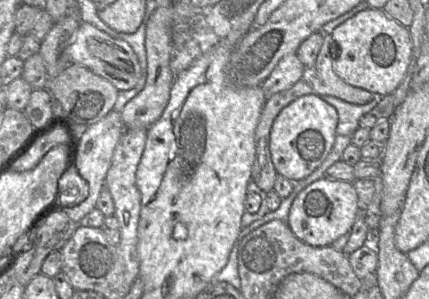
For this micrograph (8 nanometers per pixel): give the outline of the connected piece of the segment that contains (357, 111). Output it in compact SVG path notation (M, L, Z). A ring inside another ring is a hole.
M320 96L325 102L336 109L338 123L336 134L351 137L359 128L359 119L370 112L378 103L381 97L374 97L366 104L358 105L345 102L333 96Z

